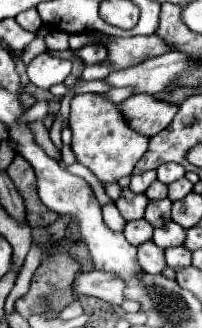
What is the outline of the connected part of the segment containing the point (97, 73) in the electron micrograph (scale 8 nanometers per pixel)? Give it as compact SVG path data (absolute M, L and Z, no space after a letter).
M87 66L87 68L83 70L83 74L81 74L81 80L83 80L83 82L101 80L101 78L107 78L109 72L111 72L111 70L107 70L107 68L103 68L103 66Z

